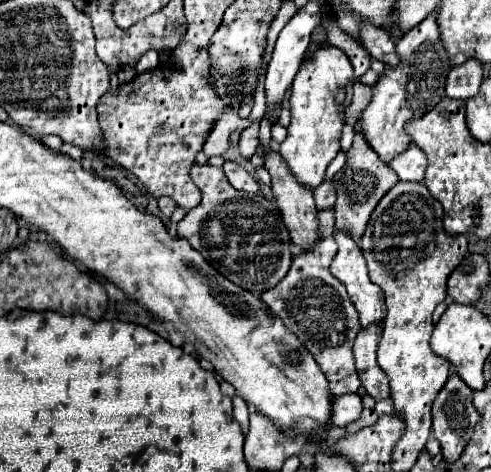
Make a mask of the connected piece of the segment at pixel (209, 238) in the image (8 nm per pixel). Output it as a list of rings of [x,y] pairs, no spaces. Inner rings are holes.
[[[192,165],[192,181],[200,187],[202,191],[202,203],[188,211],[188,215],[178,223],[178,235],[186,239],[206,261],[210,261],[212,267],[216,267],[224,277],[234,281],[236,285],[244,287],[246,291],[252,293],[262,293],[278,285],[284,275],[290,269],[292,263],[292,251],[290,251],[290,241],[288,241],[288,231],[284,229],[282,217],[278,207],[264,199],[262,195],[252,195],[234,189],[224,171],[212,165]]]

